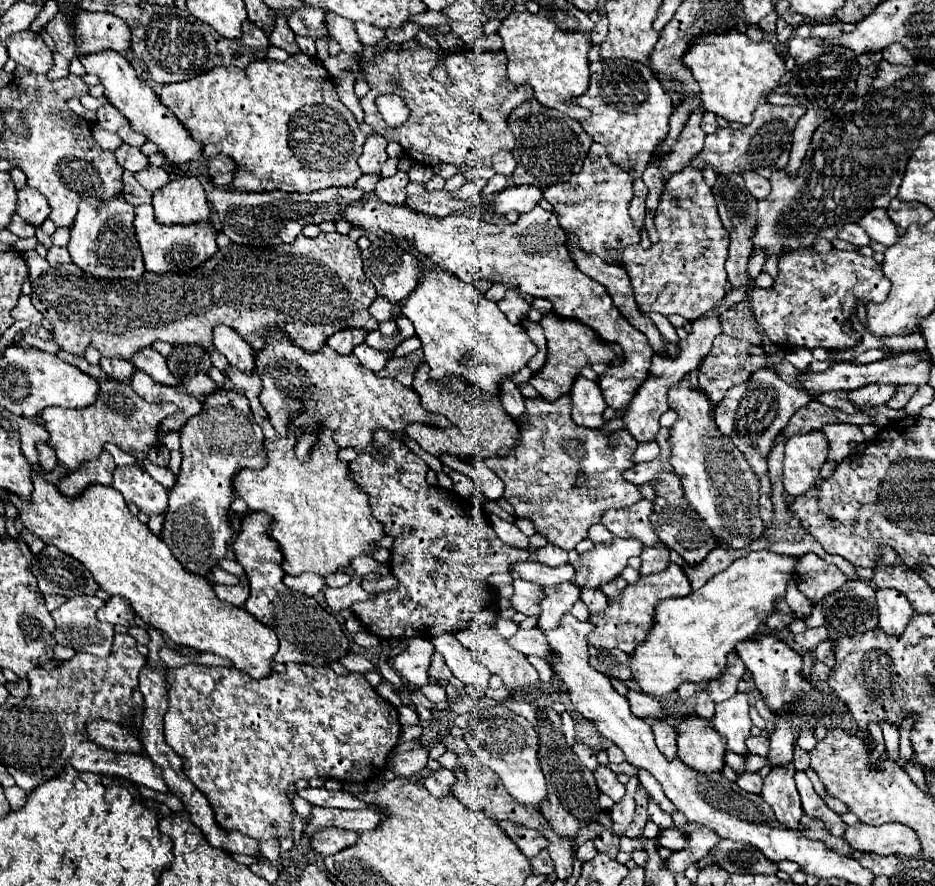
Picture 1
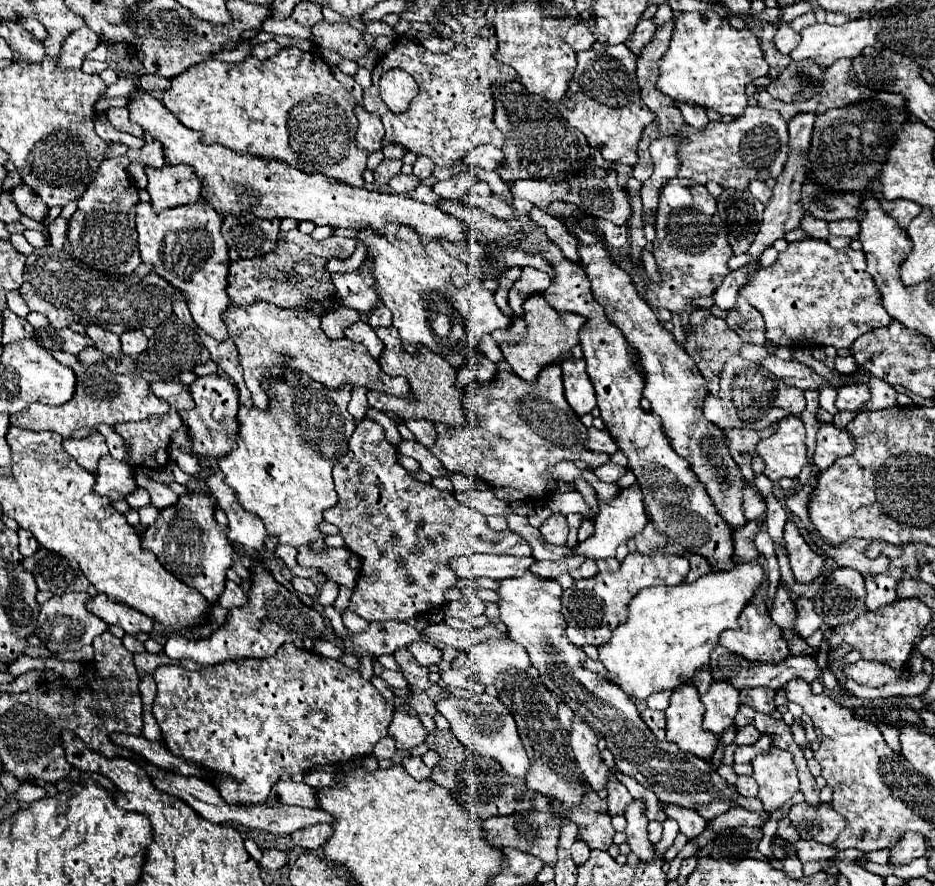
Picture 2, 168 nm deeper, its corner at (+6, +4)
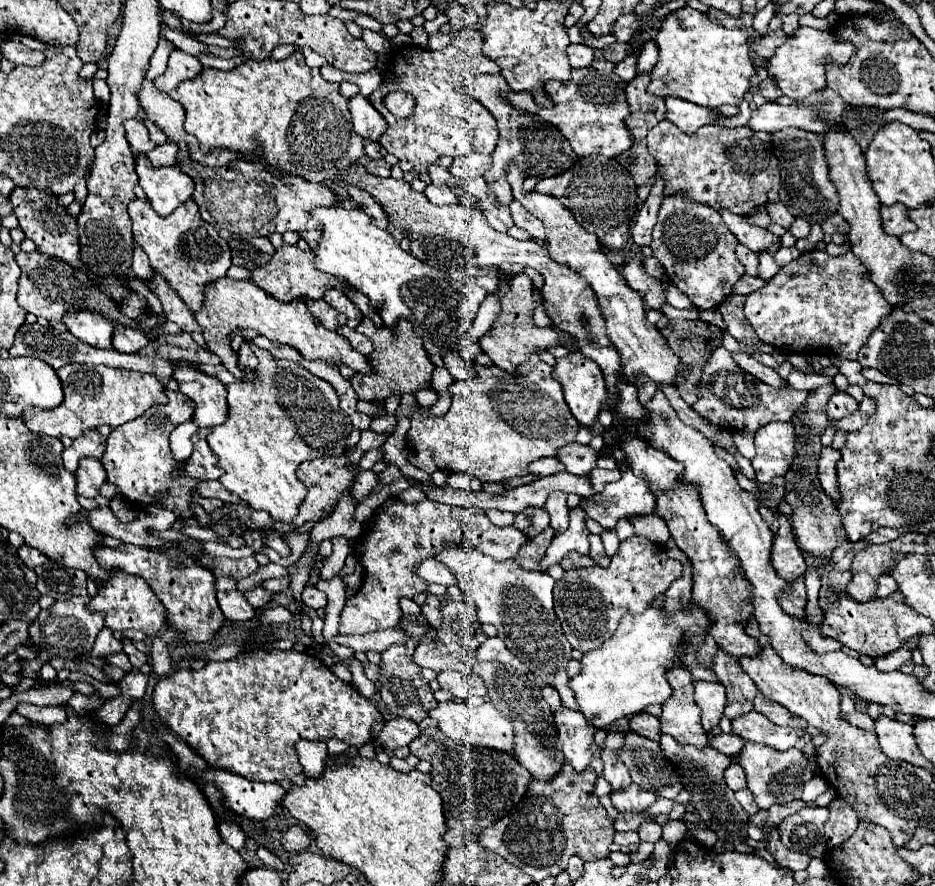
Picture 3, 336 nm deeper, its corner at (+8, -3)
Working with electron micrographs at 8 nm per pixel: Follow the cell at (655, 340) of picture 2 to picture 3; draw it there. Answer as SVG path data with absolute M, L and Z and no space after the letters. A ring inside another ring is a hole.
M514 162L506 168L506 180L512 186L514 200L518 200L532 216L542 220L542 224L546 228L544 242L546 242L546 250L552 256L552 260L556 260L558 264L566 264L568 268L572 268L574 272L578 272L580 276L584 276L590 282L592 290L598 296L600 310L602 310L604 320L606 320L608 338L610 338L610 342L614 344L614 348L620 354L624 376L630 382L640 384L638 374L644 372L648 378L658 382L658 388L662 384L674 384L676 366L678 366L676 356L672 356L672 350L668 350L668 342L658 332L658 328L652 326L646 320L646 310L644 310L642 296L636 294L636 290L632 290L626 284L626 280L618 274L618 270L610 264L610 260L600 252L600 242L596 240L596 236L592 236L588 230L584 230L576 222L572 212L558 198L538 194L534 190L526 192L522 188L522 182L526 180L526 174Z

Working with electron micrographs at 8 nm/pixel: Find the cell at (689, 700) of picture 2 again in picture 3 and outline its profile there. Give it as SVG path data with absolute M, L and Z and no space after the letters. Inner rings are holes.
M680 664L668 670L666 680L672 686L672 696L662 704L662 734L680 740L680 744L704 748L708 744L708 736L700 724L700 708L696 708L696 702L692 700L692 674Z

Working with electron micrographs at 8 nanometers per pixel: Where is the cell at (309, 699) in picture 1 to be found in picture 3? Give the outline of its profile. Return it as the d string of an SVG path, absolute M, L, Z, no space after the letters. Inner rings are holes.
M252 650L222 662L208 662L202 670L178 670L154 688L154 710L210 766L218 766L258 782L282 782L302 772L294 744L302 738L322 740L336 736L350 746L370 742L370 728L382 714L352 684L336 678L318 658L296 650Z

